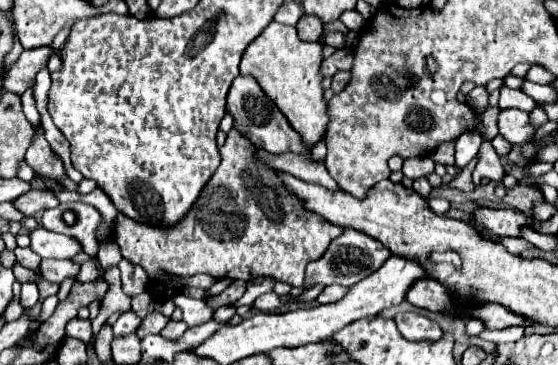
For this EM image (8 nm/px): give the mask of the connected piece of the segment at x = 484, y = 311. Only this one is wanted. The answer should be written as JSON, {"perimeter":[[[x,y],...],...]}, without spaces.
{"perimeter":[[[487,303],[487,307],[479,307],[475,317],[481,319],[487,325],[487,329],[503,329],[511,325],[531,325],[531,321],[507,311],[505,307],[499,307],[497,303]]]}

